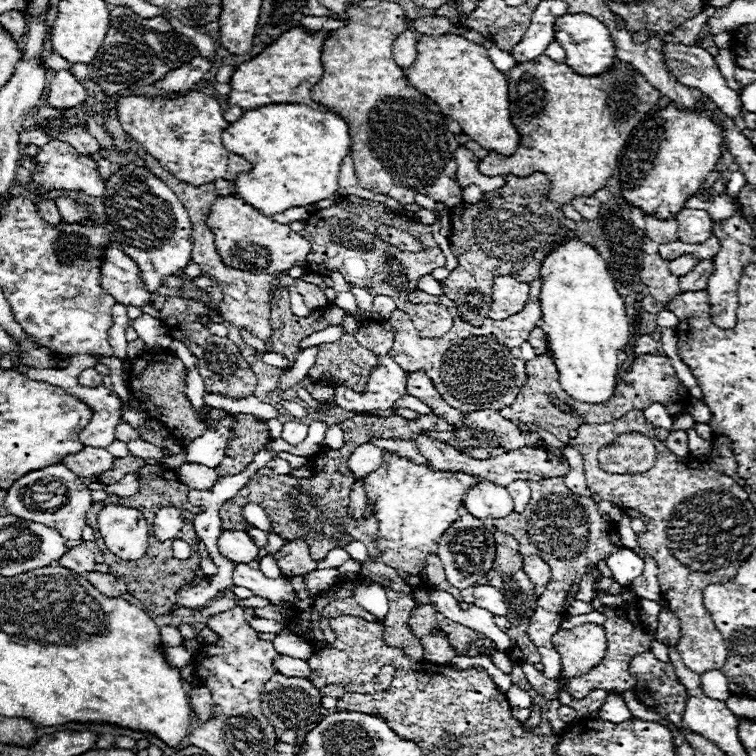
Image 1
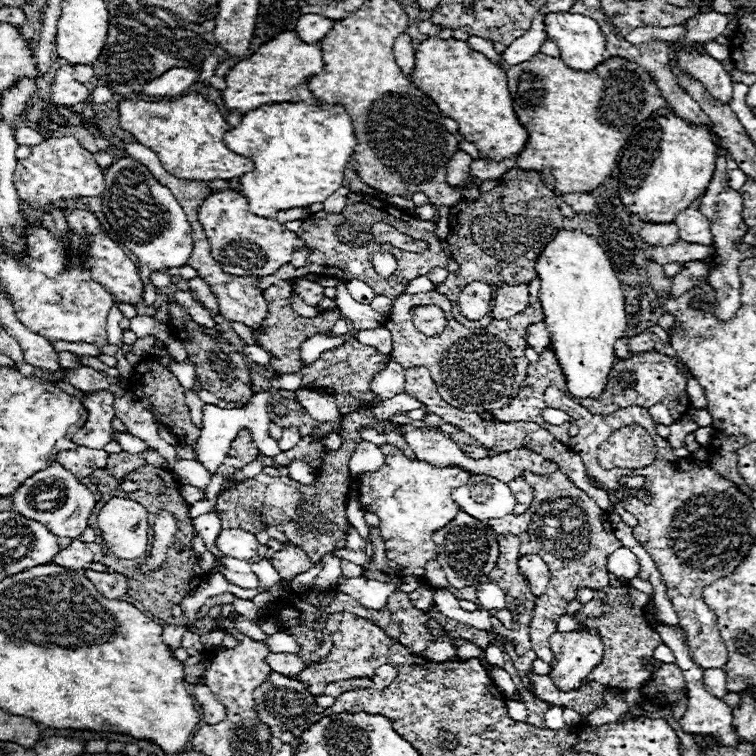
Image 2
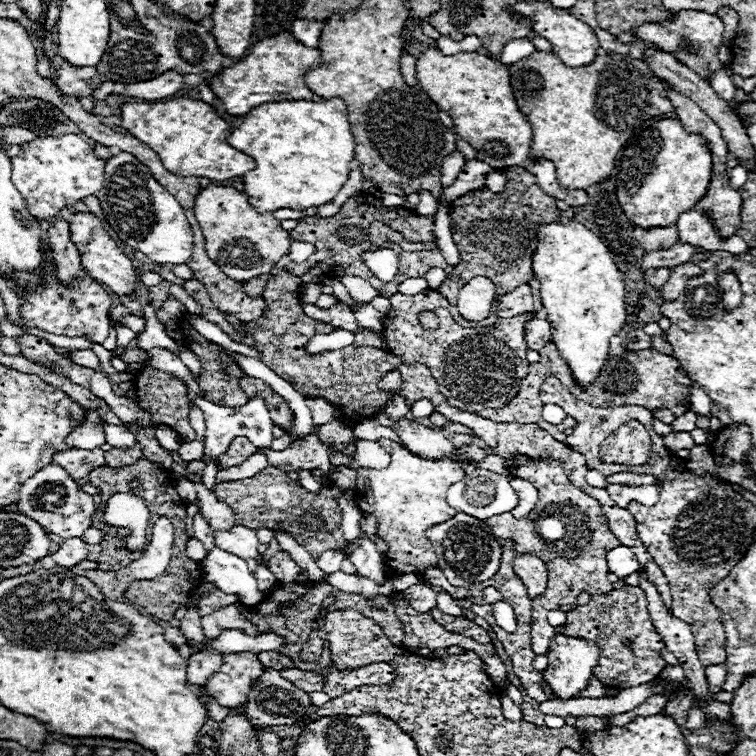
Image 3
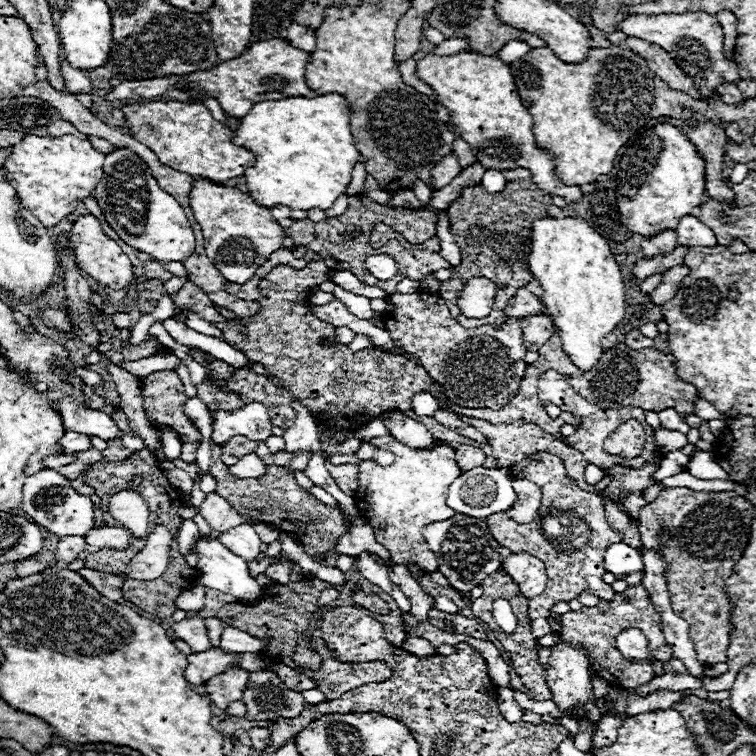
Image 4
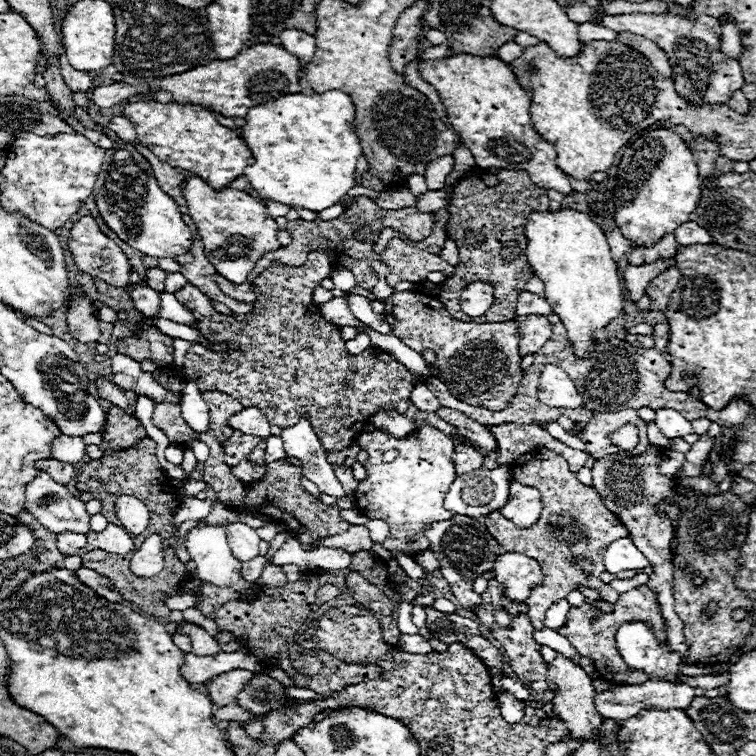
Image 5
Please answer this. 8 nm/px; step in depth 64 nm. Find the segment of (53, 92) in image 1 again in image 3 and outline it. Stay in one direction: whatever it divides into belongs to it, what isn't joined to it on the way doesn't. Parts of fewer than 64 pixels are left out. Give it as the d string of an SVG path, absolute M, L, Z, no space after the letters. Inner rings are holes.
M62 62L62 66L58 68L58 78L56 78L56 86L70 96L92 96L92 88L88 86L88 82L80 80L76 76L76 68L68 62Z

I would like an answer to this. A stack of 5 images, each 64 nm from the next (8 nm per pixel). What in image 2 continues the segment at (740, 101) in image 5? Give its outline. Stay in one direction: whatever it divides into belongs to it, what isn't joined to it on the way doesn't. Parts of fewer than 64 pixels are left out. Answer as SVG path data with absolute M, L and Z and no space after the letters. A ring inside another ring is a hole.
M684 52L676 56L676 62L682 70L698 78L714 98L722 102L728 102L732 98L732 78L718 60L702 56L698 52Z

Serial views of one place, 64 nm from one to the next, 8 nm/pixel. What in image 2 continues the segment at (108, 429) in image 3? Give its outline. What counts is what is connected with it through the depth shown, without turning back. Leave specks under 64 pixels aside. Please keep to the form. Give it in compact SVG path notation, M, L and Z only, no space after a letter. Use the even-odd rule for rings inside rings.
M114 430L112 432L112 440L118 442L120 448L126 450L126 452L130 452L130 454L142 454L146 450L146 442L140 440L140 438L136 438L136 436L132 436L132 434L128 434L128 432L116 432Z

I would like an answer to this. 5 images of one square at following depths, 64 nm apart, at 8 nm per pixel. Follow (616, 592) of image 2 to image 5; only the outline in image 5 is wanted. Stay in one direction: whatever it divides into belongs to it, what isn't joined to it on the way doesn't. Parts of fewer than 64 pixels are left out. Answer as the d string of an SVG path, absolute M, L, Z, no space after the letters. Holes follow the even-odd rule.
M640 586L636 590L630 590L626 594L620 594L620 600L616 604L610 604L610 602L604 602L604 600L598 600L598 602L584 602L582 608L590 608L590 610L580 610L580 608L574 608L570 606L568 614L566 614L566 624L562 628L558 628L556 632L560 636L564 636L582 656L590 658L598 670L598 676L606 682L620 682L620 684L640 684L644 682L640 676L632 674L626 666L626 662L622 660L622 656L618 654L618 648L616 648L616 632L618 628L624 624L624 622L632 622L636 618L642 618L642 621L646 622L653 628L654 634L657 637L657 641L663 645L666 641L666 626L662 616L660 616L660 610L658 610L658 604L656 604L656 596L654 592L648 588L648 586Z

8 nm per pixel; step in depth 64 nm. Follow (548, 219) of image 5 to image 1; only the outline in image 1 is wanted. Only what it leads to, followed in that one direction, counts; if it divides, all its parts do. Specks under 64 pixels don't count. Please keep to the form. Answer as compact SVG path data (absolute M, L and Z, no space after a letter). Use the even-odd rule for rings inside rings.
M564 238L540 266L542 328L560 374L560 386L578 402L606 402L620 368L618 350L630 340L628 316L604 258L580 238Z

